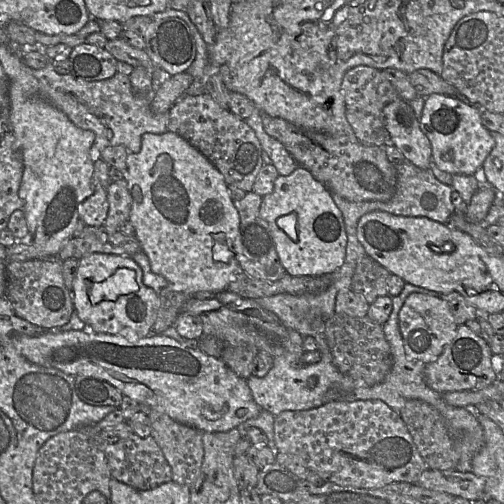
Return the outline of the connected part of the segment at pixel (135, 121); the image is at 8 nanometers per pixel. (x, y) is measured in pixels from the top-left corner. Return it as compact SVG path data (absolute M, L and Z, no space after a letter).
M52 61L42 69L32 69L32 75L39 83L41 98L62 111L75 126L94 132L95 158L104 148L115 145L124 146L129 153L138 153L144 133L162 134L168 131L169 113L153 113L150 97L135 94L129 76L117 72L109 79L90 82L71 73L58 74Z

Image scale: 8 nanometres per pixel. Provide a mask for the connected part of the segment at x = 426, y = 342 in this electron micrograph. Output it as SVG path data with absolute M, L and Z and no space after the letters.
M411 293L399 311L399 328L407 354L425 364L434 362L454 339L456 324L448 304L440 296Z

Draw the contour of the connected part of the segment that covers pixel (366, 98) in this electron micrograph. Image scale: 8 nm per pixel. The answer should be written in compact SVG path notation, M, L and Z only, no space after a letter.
M359 65L349 69L341 89L346 108L381 117L384 107L399 98L399 94L382 70Z

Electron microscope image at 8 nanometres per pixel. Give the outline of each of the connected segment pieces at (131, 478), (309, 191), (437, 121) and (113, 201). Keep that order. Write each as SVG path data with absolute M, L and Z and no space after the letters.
M134 432L126 439L103 445L112 477L138 490L149 490L172 480L172 468L153 436L140 437Z
M298 166L289 175L279 175L273 192L262 198L260 215L268 223L279 259L287 274L331 275L344 264L347 235L342 213L331 191L308 169Z
M460 96L425 97L420 128L430 141L432 163L453 175L475 175L495 145L491 132L482 123L479 108Z
M127 180L112 182L107 188L109 210L104 227L110 232L120 231L121 226L129 220L131 194Z

